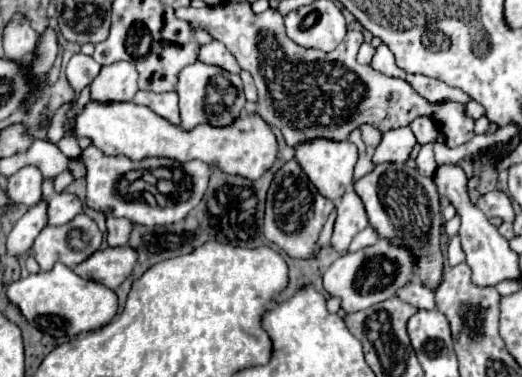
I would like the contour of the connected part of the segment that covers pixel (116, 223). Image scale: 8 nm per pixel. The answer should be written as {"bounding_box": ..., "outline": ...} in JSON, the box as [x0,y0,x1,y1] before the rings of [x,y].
{"bounding_box":[106,214,132,248],"outline":[[[106,214],[106,226],[108,226],[108,246],[122,248],[128,244],[128,236],[132,230],[132,224],[126,222],[126,218],[114,218]]]}

